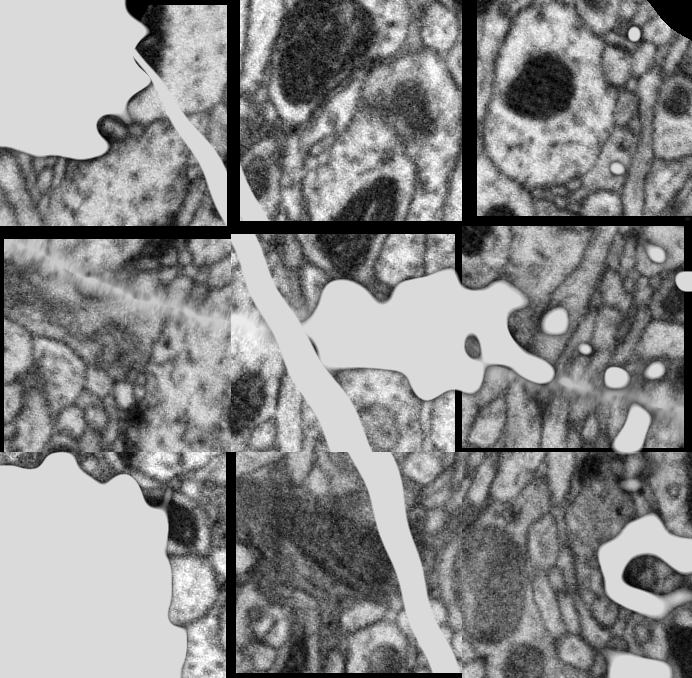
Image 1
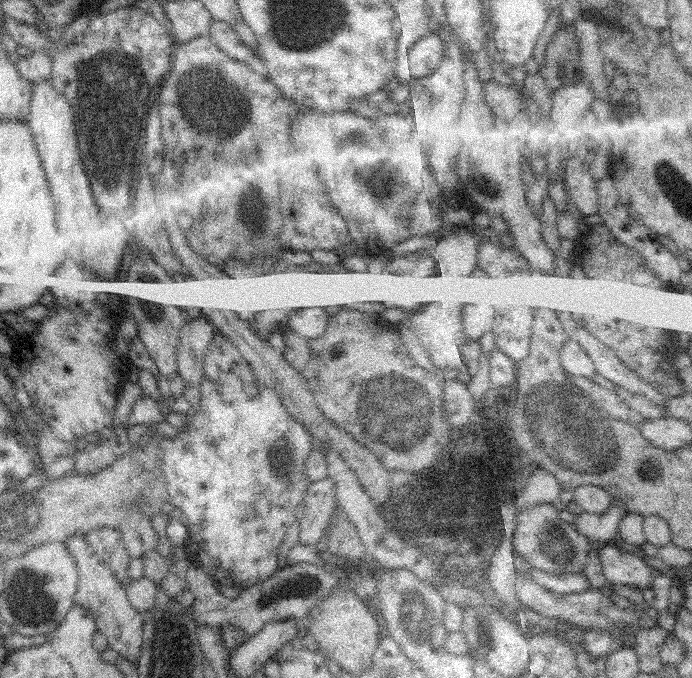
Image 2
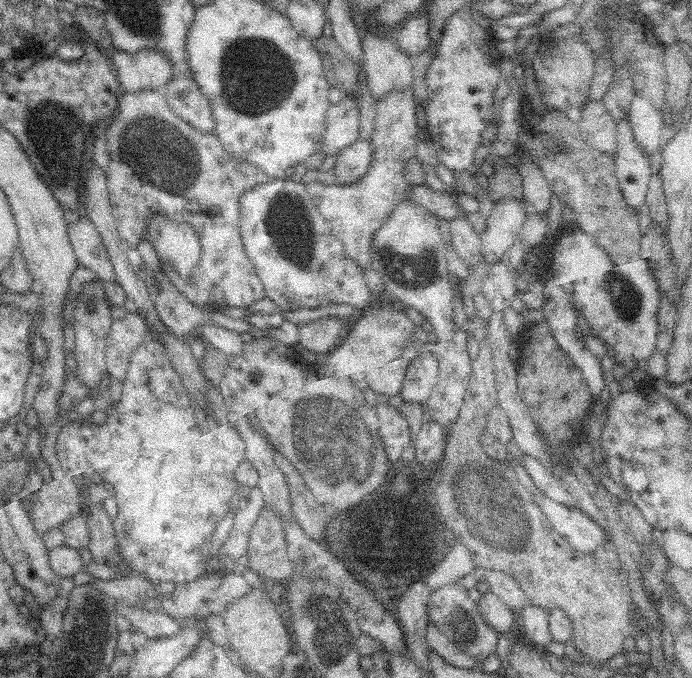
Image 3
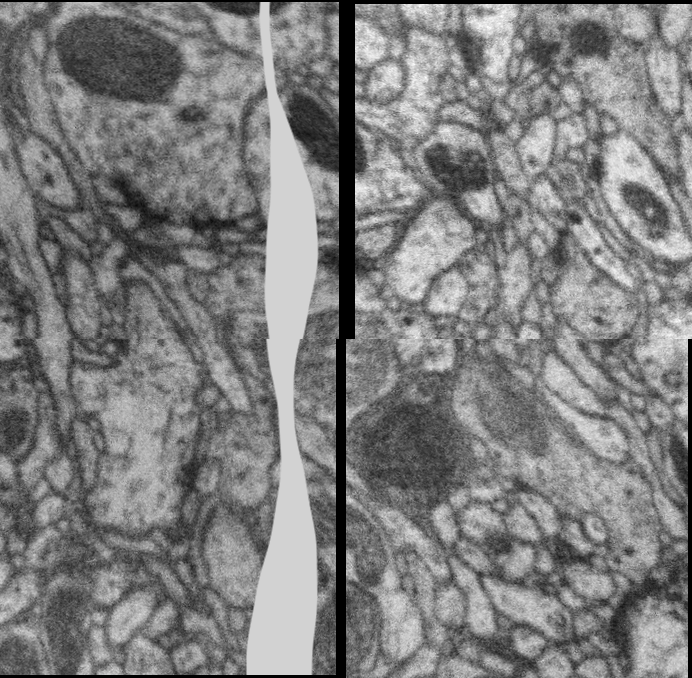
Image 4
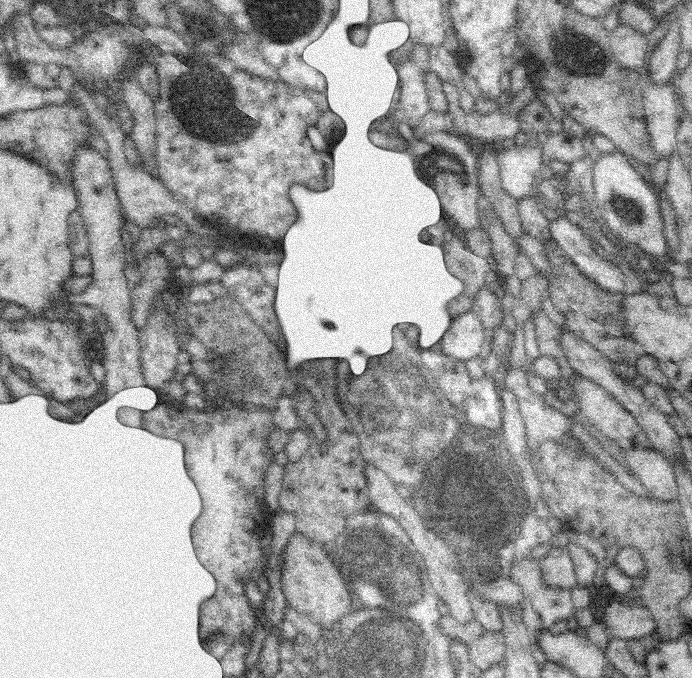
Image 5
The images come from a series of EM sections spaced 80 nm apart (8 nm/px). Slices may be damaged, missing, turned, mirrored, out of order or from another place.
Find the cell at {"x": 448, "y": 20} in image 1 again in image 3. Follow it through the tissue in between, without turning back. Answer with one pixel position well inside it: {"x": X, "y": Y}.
{"x": 148, "y": 70}

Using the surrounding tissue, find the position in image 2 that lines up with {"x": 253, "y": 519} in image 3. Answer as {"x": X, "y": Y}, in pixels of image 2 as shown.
{"x": 322, "y": 511}

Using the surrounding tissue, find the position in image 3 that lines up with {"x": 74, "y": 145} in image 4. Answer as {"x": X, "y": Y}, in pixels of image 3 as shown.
{"x": 117, "y": 222}

